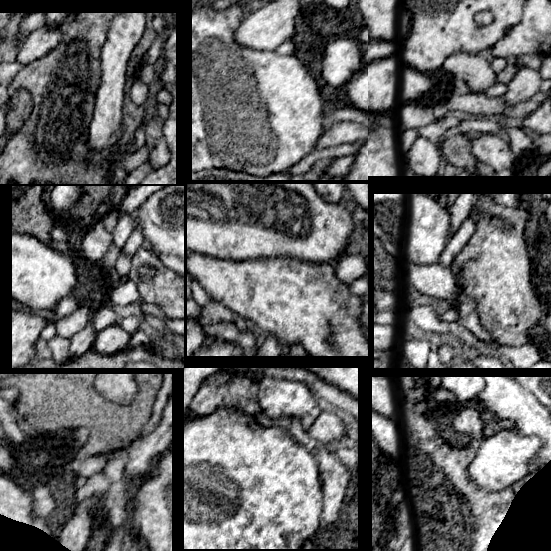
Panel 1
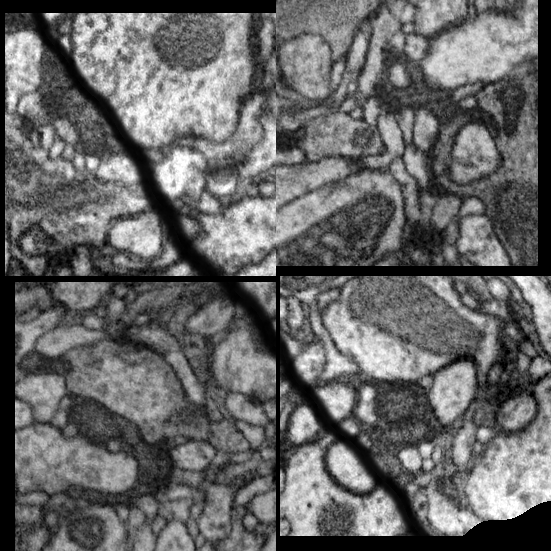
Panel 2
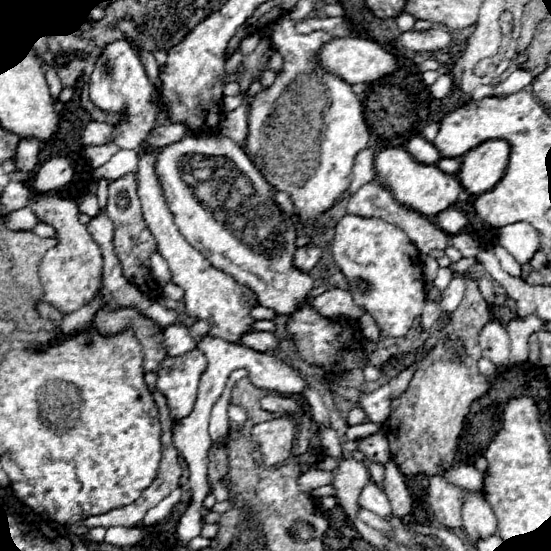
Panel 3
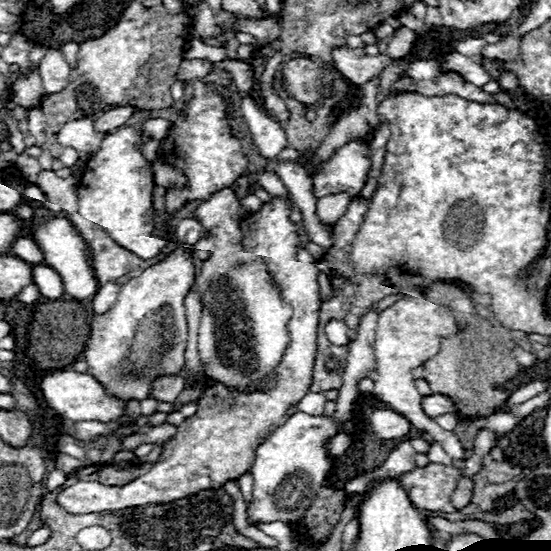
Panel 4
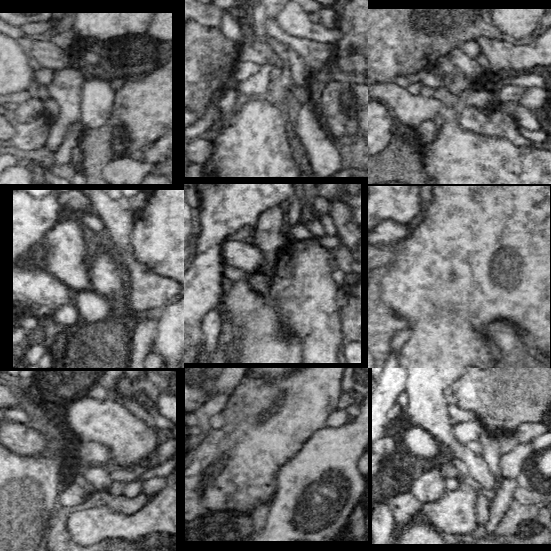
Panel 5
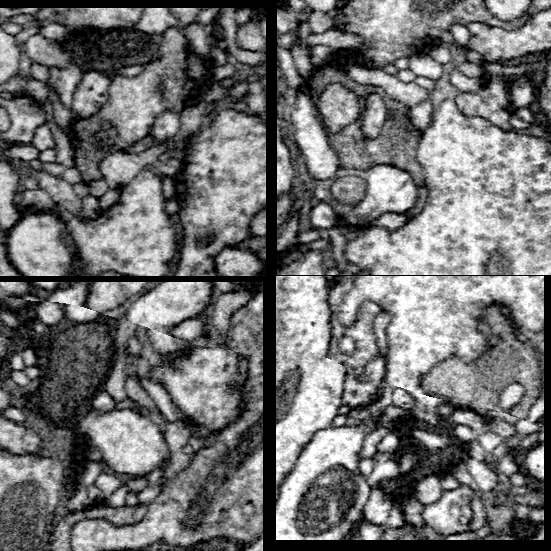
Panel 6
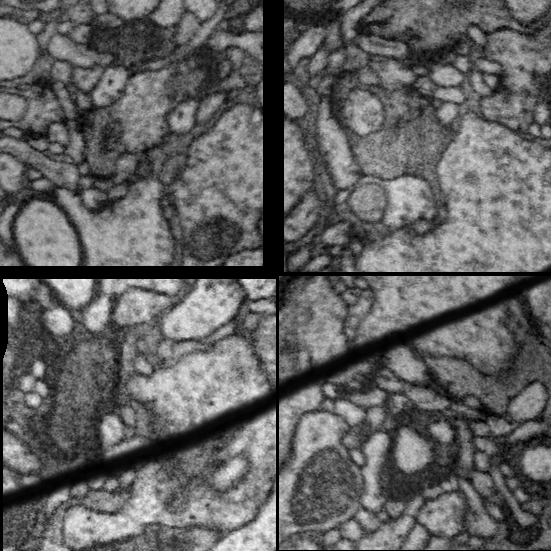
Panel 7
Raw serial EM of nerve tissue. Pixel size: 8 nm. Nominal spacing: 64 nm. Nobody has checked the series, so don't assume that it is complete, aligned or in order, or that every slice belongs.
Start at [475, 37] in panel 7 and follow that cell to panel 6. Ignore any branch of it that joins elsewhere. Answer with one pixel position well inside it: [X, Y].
[461, 35]

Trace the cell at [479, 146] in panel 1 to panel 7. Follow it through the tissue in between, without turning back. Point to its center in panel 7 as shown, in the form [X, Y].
[111, 88]

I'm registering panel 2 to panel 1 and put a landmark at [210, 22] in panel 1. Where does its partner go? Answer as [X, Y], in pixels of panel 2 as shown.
[495, 367]

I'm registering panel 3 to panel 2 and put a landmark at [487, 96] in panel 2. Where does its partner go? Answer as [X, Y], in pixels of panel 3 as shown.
[66, 76]

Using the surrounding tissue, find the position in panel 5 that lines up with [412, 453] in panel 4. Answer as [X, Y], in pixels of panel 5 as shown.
[439, 474]

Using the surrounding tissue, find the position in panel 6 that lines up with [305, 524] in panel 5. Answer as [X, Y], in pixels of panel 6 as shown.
[306, 525]

